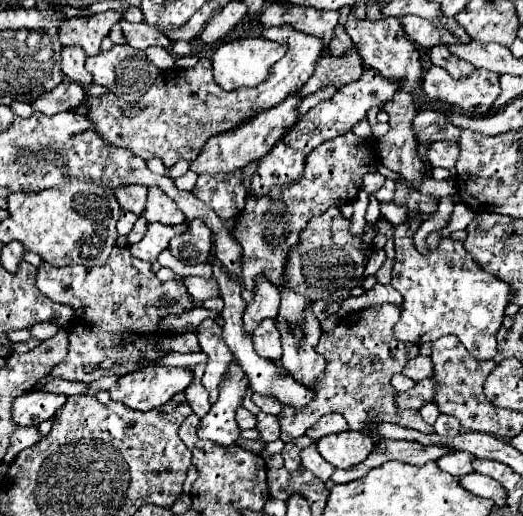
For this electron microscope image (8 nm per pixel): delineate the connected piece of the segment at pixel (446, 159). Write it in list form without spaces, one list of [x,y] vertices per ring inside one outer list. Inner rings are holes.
[[[447,141],[431,143],[429,149],[427,149],[427,159],[429,159],[431,167],[453,169],[457,155],[459,155],[459,147],[455,143],[447,143]]]

